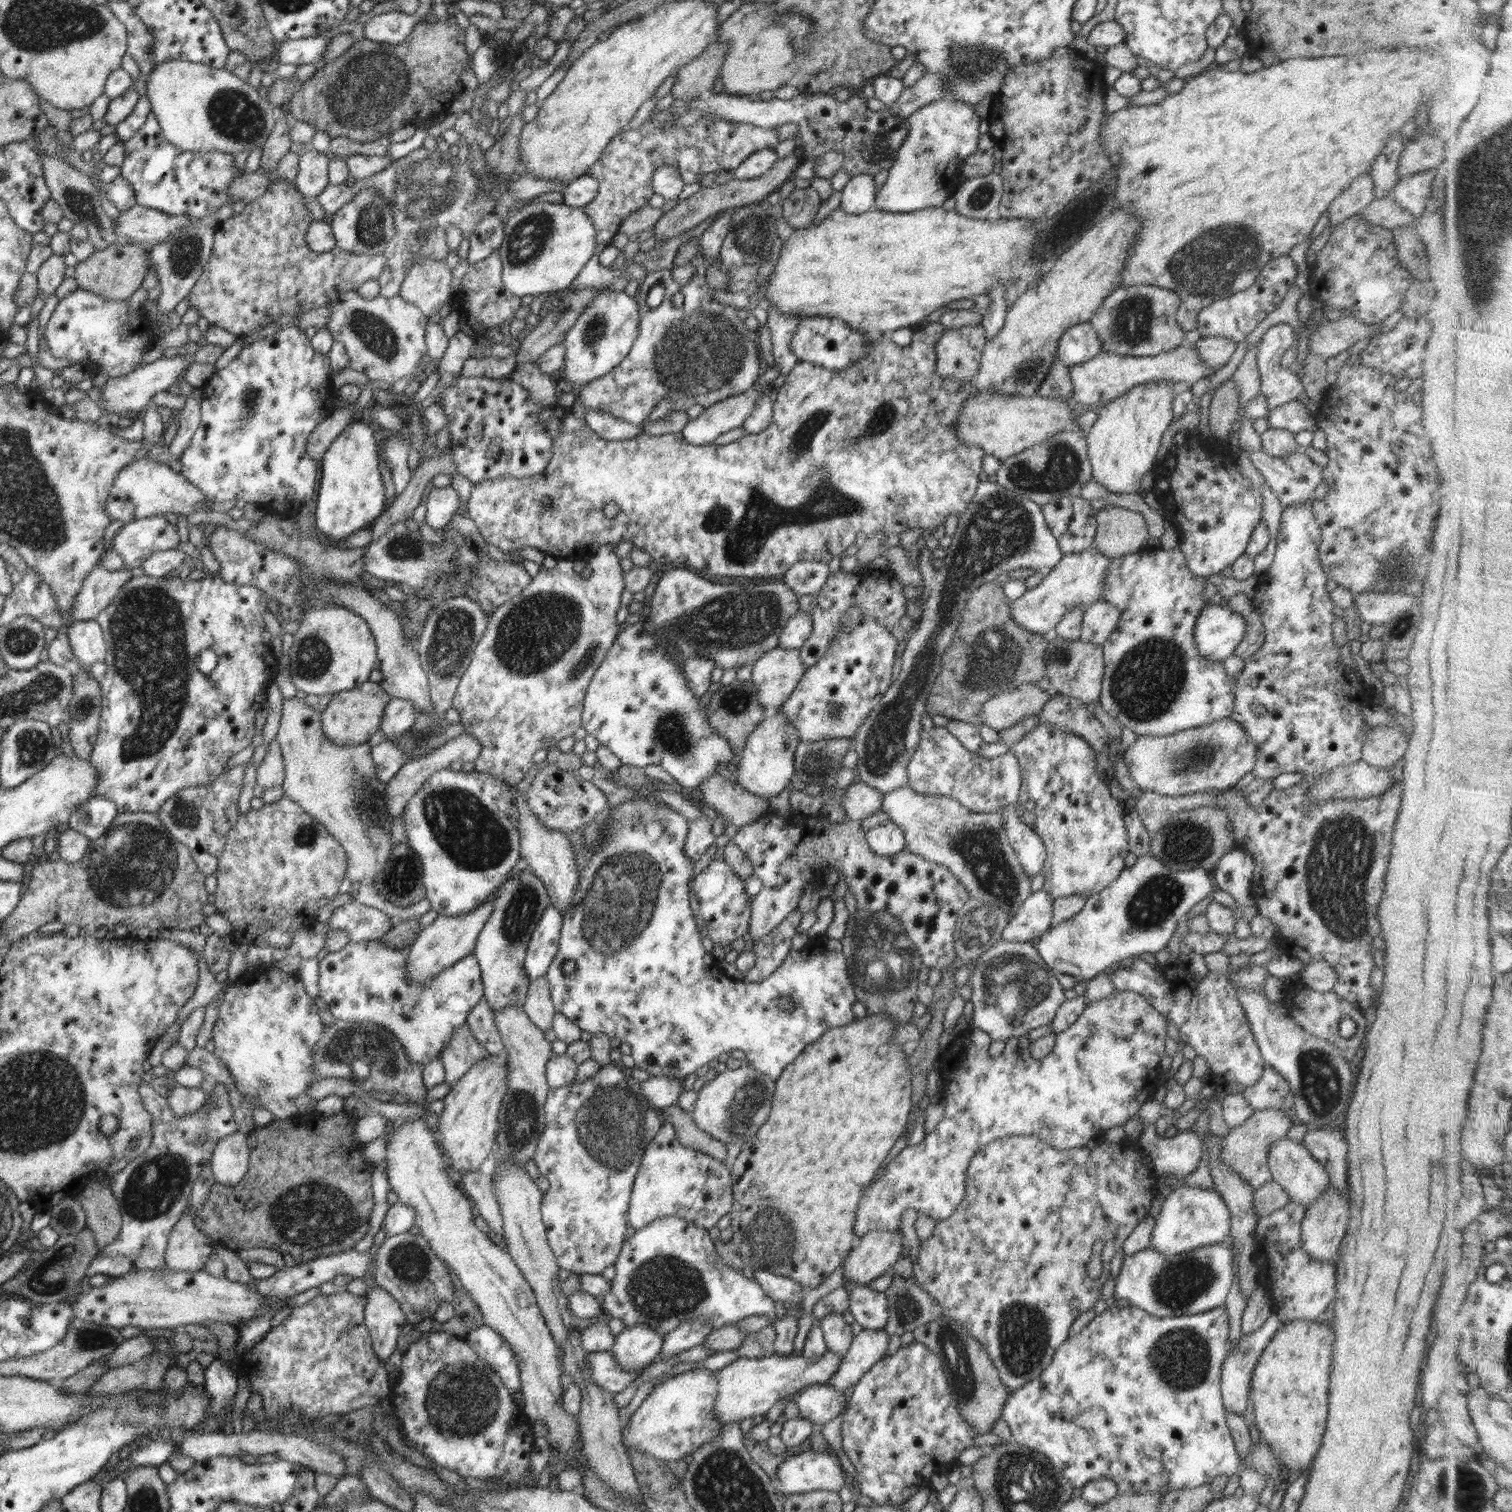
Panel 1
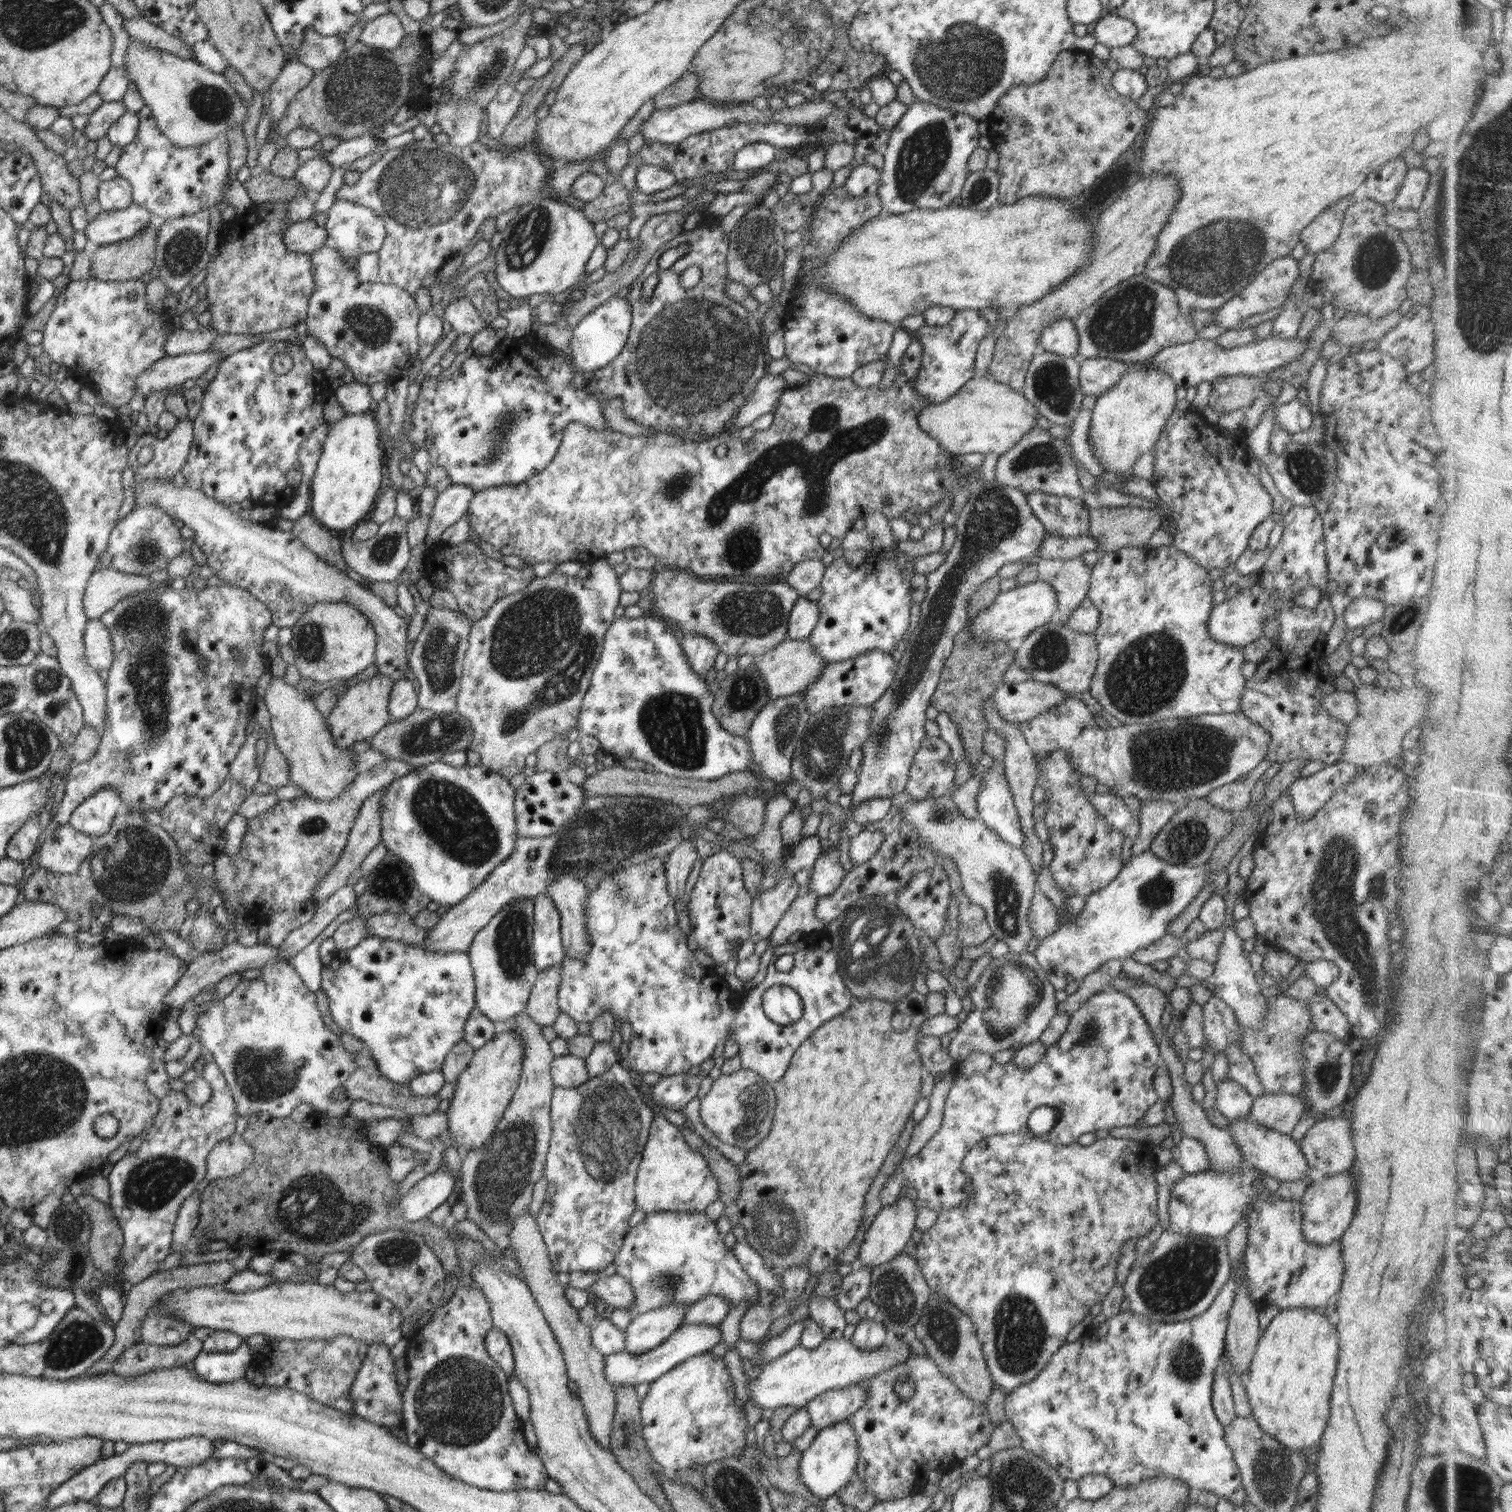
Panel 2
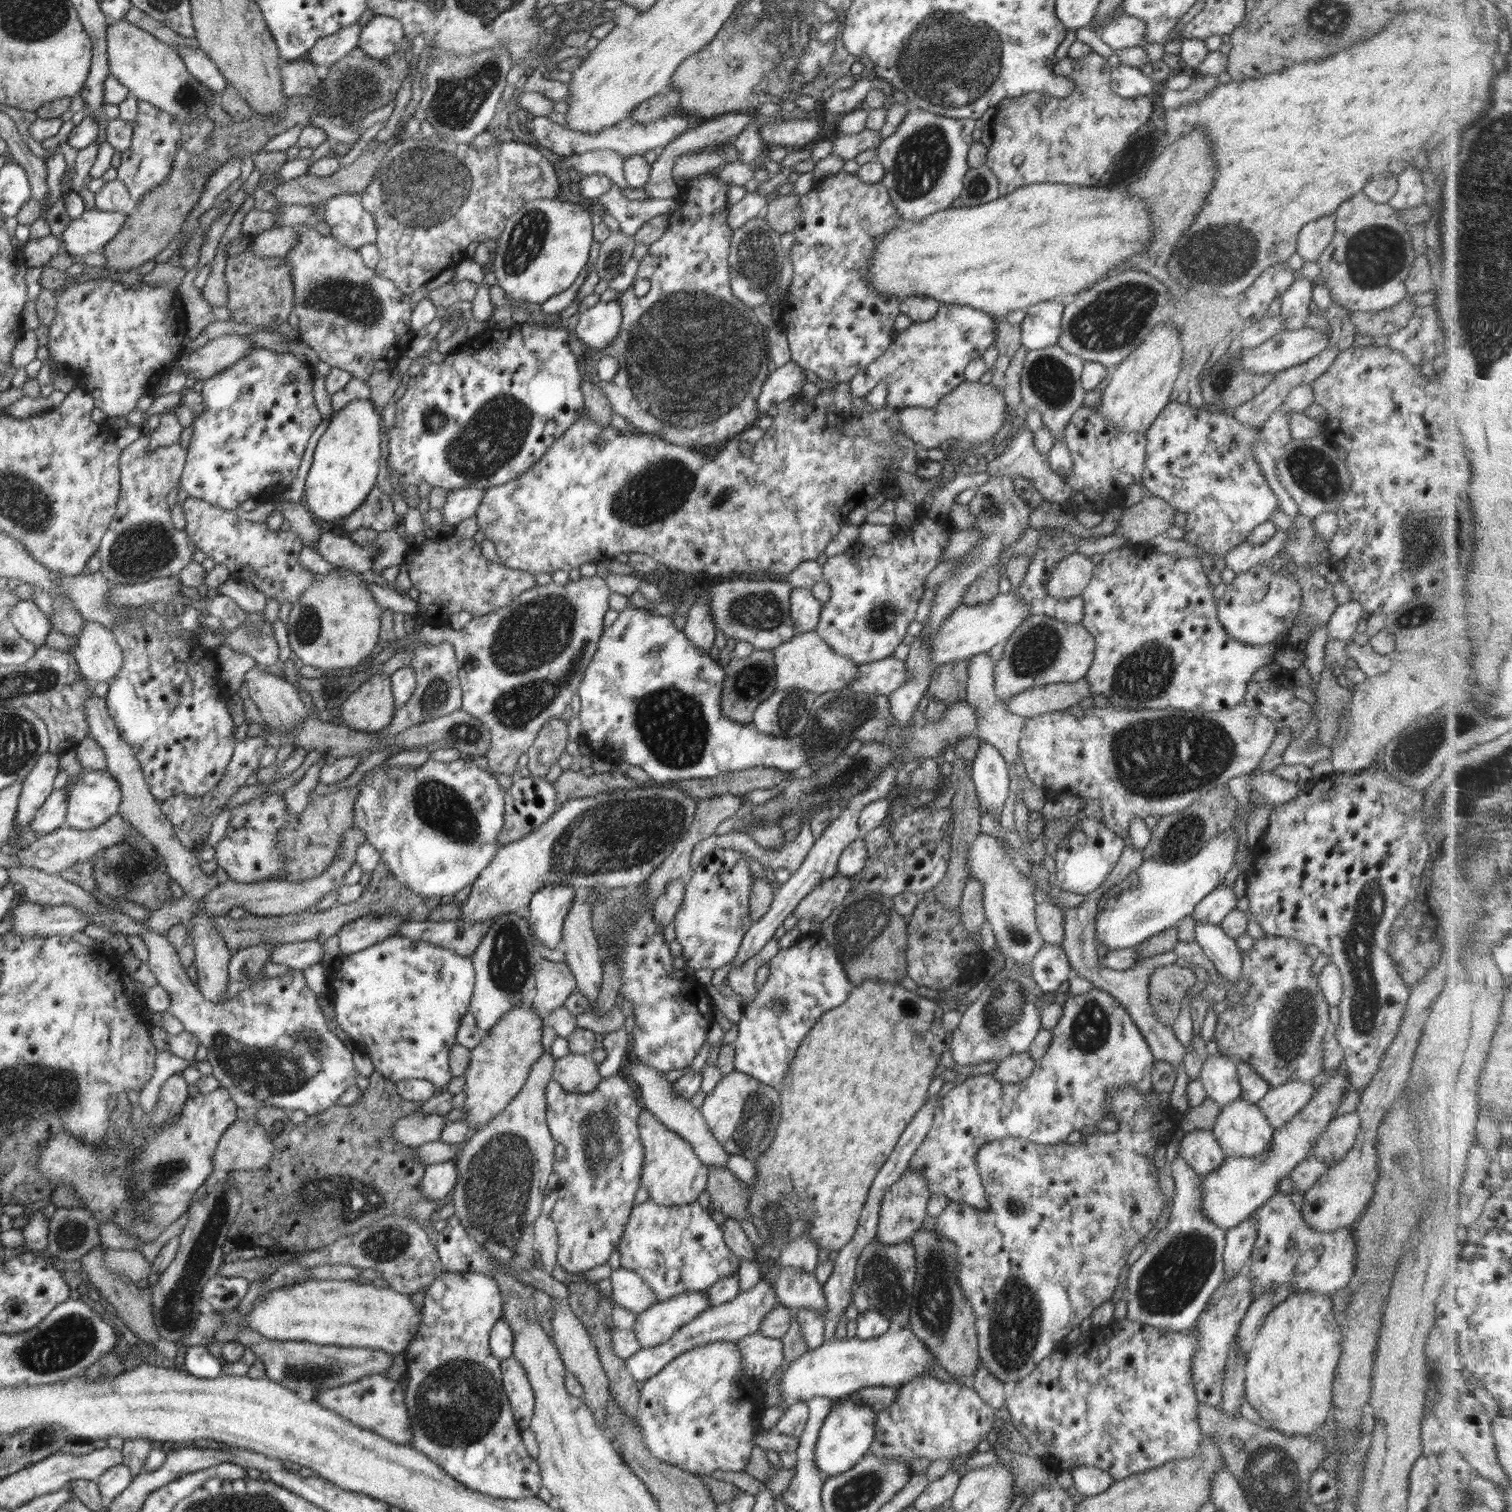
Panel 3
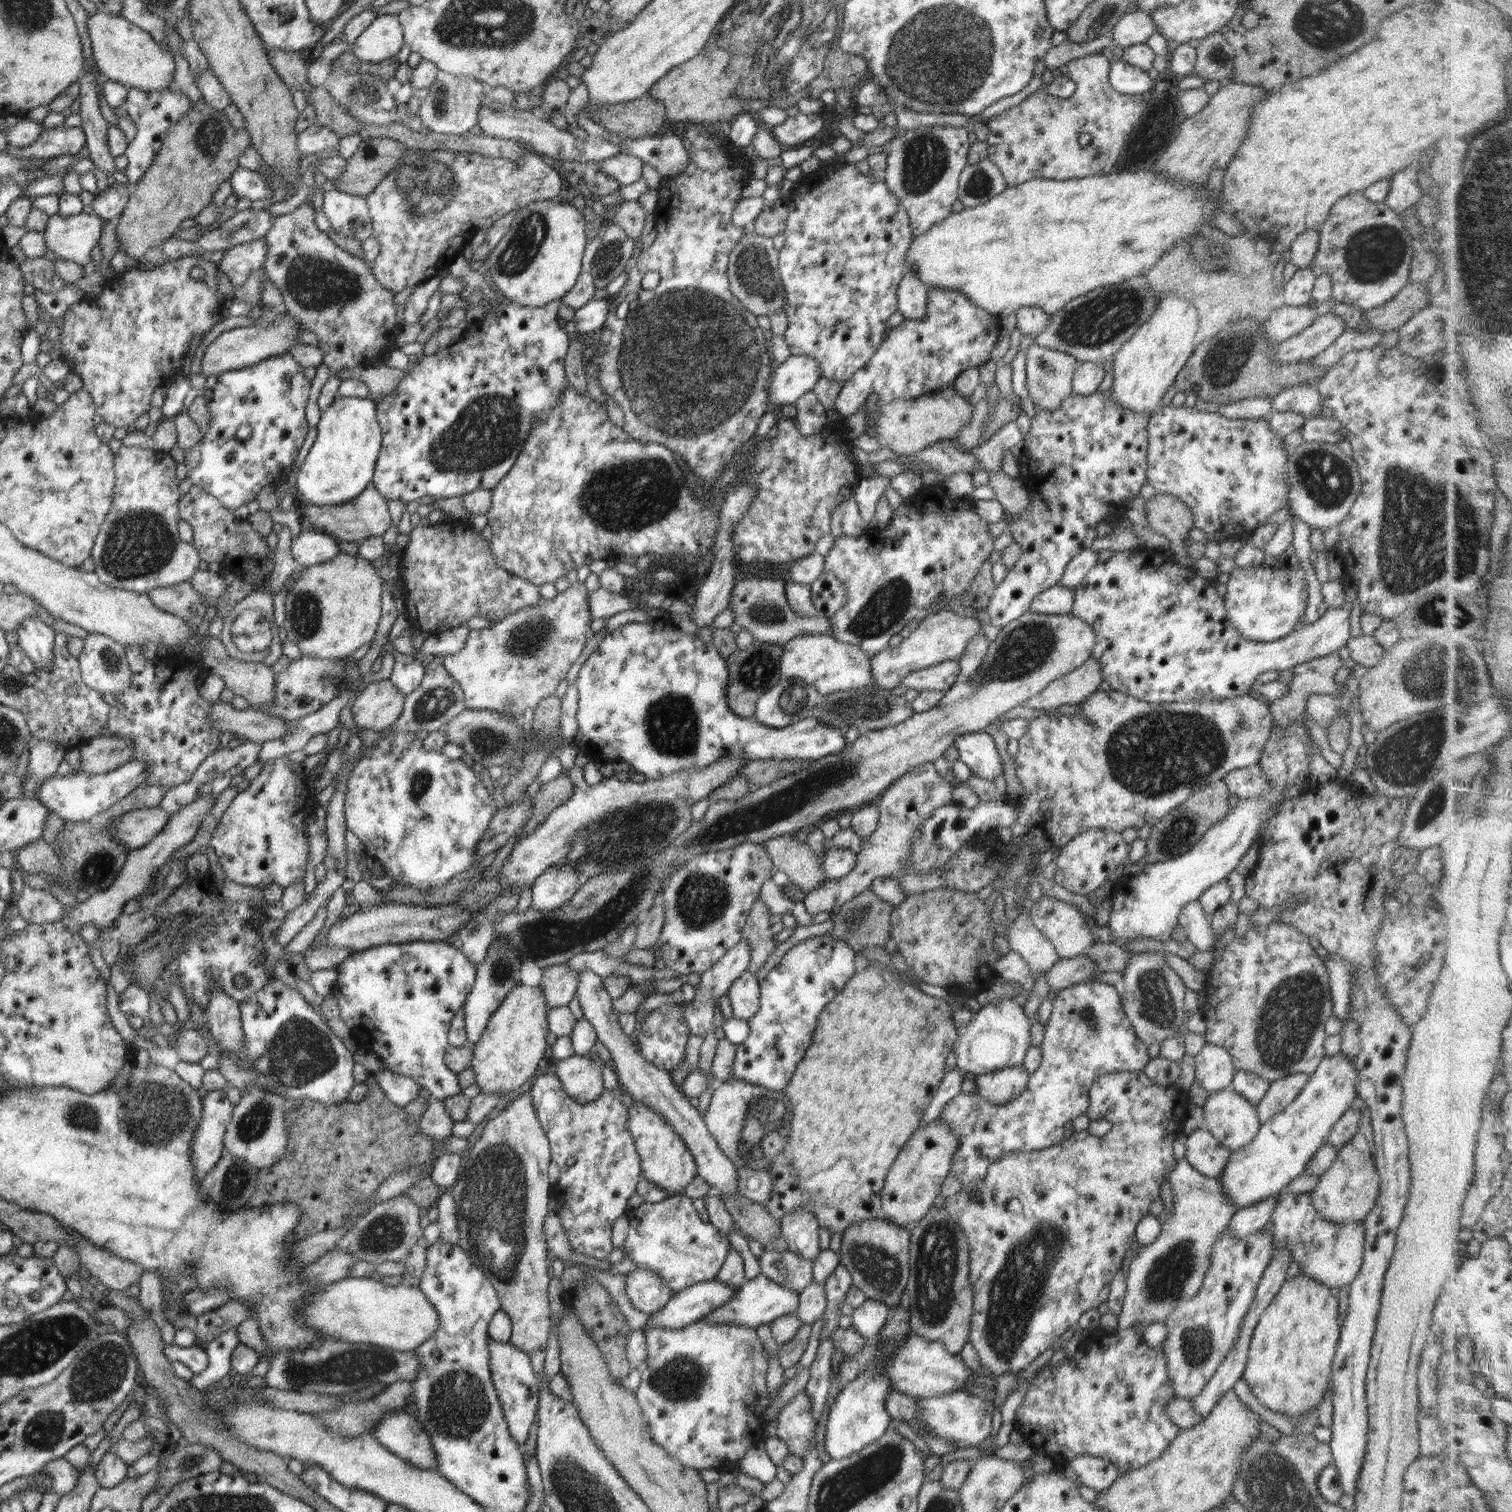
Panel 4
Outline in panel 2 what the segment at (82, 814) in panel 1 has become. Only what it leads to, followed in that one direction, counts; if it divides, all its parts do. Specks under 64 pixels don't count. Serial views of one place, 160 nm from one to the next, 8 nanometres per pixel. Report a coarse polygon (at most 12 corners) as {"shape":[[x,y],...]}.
{"shape":[[101,788],[74,809],[68,825],[93,838],[124,810]]}

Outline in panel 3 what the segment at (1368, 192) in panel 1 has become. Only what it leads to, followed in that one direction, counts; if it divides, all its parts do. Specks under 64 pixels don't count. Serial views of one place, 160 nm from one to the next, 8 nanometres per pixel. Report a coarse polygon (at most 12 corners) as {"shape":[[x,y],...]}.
{"shape":[[1333,215],[1307,222],[1297,253],[1316,262],[1330,244]]}

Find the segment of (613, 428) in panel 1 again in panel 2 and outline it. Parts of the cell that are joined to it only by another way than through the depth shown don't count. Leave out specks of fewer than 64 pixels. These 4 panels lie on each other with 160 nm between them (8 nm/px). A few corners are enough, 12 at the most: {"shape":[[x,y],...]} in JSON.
{"shape":[[504,338],[428,374],[406,429],[452,485],[526,482],[571,422],[565,356]]}

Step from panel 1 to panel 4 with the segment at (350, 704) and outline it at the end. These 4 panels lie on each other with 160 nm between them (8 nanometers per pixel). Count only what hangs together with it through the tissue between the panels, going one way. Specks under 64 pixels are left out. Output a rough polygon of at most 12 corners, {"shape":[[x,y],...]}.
{"shape":[[390,680],[358,693],[358,727],[380,733],[396,722],[405,696]]}

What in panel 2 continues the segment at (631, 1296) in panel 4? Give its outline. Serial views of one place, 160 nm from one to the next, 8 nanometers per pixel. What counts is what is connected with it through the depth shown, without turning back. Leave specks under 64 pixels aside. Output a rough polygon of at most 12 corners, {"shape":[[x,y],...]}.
{"shape":[[600,1270],[589,1293],[605,1310],[629,1308],[632,1286]]}

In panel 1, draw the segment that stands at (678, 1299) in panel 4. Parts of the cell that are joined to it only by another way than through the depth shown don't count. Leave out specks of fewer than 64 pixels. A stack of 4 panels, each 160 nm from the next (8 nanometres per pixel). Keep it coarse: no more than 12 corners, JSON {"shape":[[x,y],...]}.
{"shape":[[644,1323],[623,1329],[610,1351],[625,1371],[657,1358],[663,1334]]}

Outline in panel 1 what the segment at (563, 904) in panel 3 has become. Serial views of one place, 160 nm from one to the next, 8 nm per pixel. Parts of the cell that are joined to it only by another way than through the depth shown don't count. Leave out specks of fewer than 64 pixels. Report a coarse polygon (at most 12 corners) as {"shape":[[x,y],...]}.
{"shape":[[548,905],[531,934],[524,963],[530,981],[555,959],[562,915]]}

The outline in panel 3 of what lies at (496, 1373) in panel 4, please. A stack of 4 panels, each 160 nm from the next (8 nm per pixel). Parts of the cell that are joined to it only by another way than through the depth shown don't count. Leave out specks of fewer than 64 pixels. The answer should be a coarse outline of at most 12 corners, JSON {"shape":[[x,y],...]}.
{"shape":[[519,1360],[500,1361],[517,1427],[529,1428],[535,1396]]}

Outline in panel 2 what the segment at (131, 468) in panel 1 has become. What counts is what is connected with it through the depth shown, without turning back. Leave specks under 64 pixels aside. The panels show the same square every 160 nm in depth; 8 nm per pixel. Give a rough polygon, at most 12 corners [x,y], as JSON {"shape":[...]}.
{"shape":[[172,478],[138,482],[206,566],[292,628],[316,602],[375,628],[378,674],[409,680],[408,623],[300,543]]}

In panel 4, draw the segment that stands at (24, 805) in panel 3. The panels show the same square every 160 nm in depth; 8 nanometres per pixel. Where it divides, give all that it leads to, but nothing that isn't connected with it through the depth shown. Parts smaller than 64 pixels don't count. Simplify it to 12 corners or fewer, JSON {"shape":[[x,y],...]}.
{"shape":[[54,741],[30,747],[24,798],[56,775],[66,749]]}

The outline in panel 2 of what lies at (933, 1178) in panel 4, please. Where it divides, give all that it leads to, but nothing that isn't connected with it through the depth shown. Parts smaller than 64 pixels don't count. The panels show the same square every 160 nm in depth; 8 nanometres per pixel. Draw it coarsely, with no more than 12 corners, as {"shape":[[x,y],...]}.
{"shape":[[900,1196],[866,1230],[858,1259],[868,1269],[903,1252],[915,1202]]}

